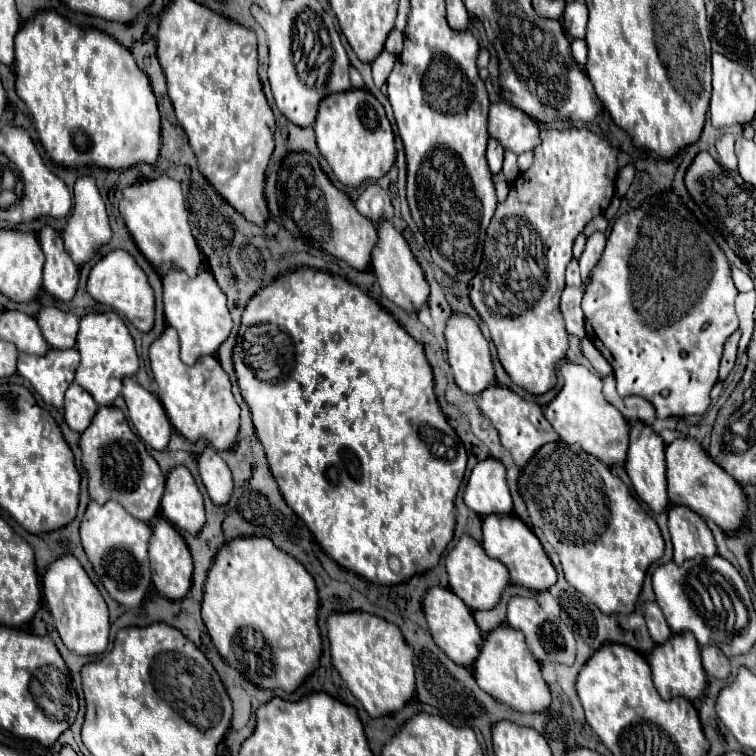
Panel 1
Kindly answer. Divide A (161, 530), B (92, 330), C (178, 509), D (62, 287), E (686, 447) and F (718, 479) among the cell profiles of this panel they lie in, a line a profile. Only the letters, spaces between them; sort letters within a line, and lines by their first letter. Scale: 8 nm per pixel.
A
B
C
D
E F

